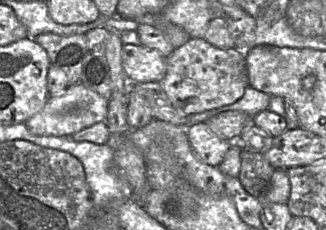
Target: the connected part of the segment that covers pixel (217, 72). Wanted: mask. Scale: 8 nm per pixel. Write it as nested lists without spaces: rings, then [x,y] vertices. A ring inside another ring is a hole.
[[[189,38],[166,57],[166,73],[159,83],[171,104],[186,115],[229,105],[250,86],[245,55],[236,48],[215,47],[204,38]]]

